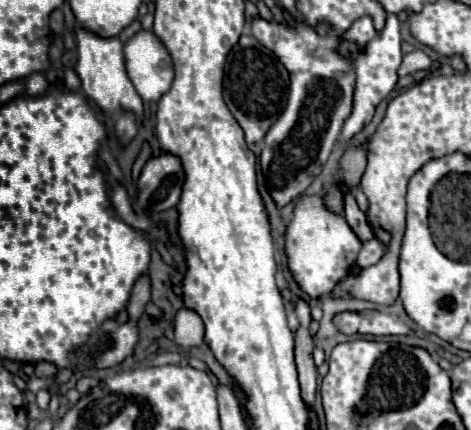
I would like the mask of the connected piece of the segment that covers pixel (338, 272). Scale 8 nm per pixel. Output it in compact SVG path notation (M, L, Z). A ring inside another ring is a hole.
M320 195L298 197L294 215L286 229L286 255L290 269L304 293L310 297L328 297L336 283L348 275L348 269L356 265L360 247L362 243L346 223L344 215L330 213Z

